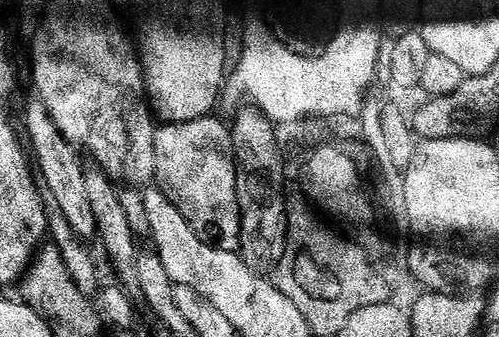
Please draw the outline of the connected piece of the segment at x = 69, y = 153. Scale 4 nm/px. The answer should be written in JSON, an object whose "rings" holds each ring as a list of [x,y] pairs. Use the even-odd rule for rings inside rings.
{"rings":[[[32,97],[25,103],[21,111],[21,123],[25,126],[24,138],[27,140],[28,150],[31,152],[32,162],[35,164],[36,173],[47,177],[48,188],[51,189],[60,208],[63,209],[71,229],[82,241],[89,241],[97,235],[97,222],[95,213],[91,213],[91,204],[87,198],[87,189],[83,182],[83,162],[77,157],[78,148],[66,141],[63,133],[59,133],[59,125],[51,121],[51,113],[47,113],[47,105],[43,105],[40,97]],[[29,138],[29,143],[28,139]]]}

